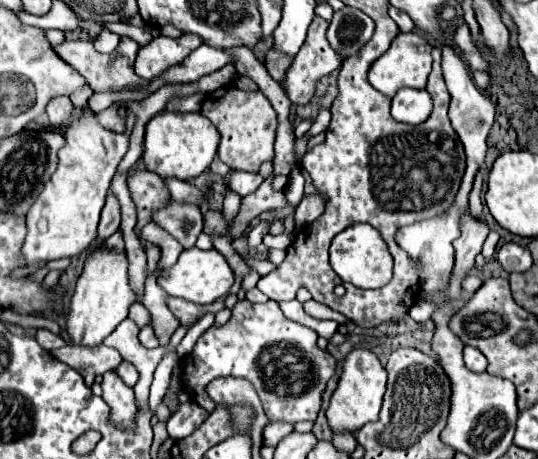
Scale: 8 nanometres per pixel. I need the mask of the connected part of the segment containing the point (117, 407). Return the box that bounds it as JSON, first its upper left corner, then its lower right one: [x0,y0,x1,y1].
[103,370,135,428]

